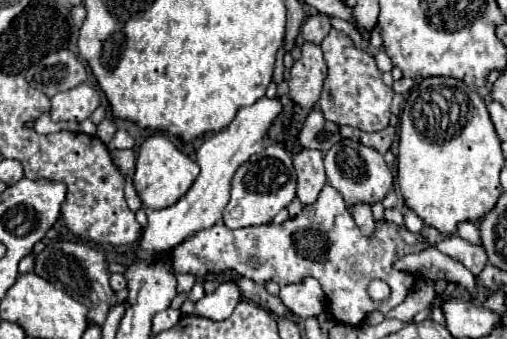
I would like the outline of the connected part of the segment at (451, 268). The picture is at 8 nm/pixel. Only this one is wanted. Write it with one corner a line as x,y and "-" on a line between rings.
425,248
417,254
407,254
393,264
397,270
409,270
413,274
423,274
431,280
444,279
461,284
473,298
477,296
475,276
457,260
441,254
435,248

